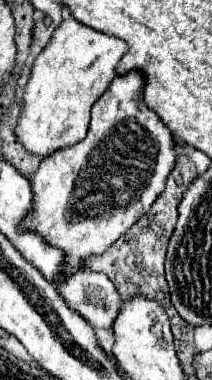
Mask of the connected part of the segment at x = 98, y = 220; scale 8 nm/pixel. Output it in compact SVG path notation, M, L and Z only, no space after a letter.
M128 73L124 77L116 77L110 87L100 95L100 99L96 101L96 105L92 105L92 117L90 117L90 125L88 125L88 133L86 133L86 139L72 145L72 149L60 149L60 153L52 153L52 157L46 157L38 171L32 175L30 179L30 185L32 185L32 209L30 213L20 221L18 229L22 231L32 231L36 235L40 235L42 239L48 241L48 245L60 249L64 253L64 261L62 261L62 273L68 275L68 273L76 273L84 261L92 255L100 255L104 253L120 235L124 235L140 217L144 217L144 213L148 213L148 209L152 207L152 203L156 201L156 197L162 193L164 189L164 181L172 169L172 165L176 163L176 153L174 153L174 141L172 141L172 133L170 129L152 113L146 109L146 105L142 103L142 89L144 89L144 79L136 73Z

